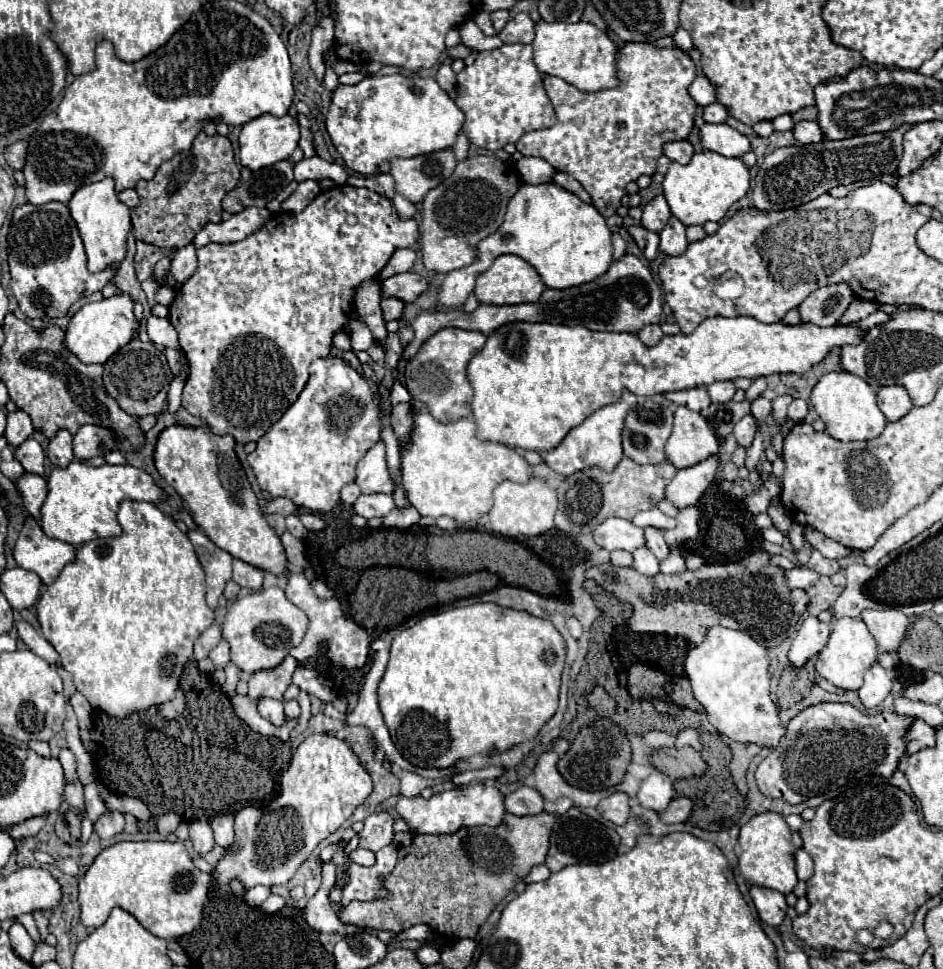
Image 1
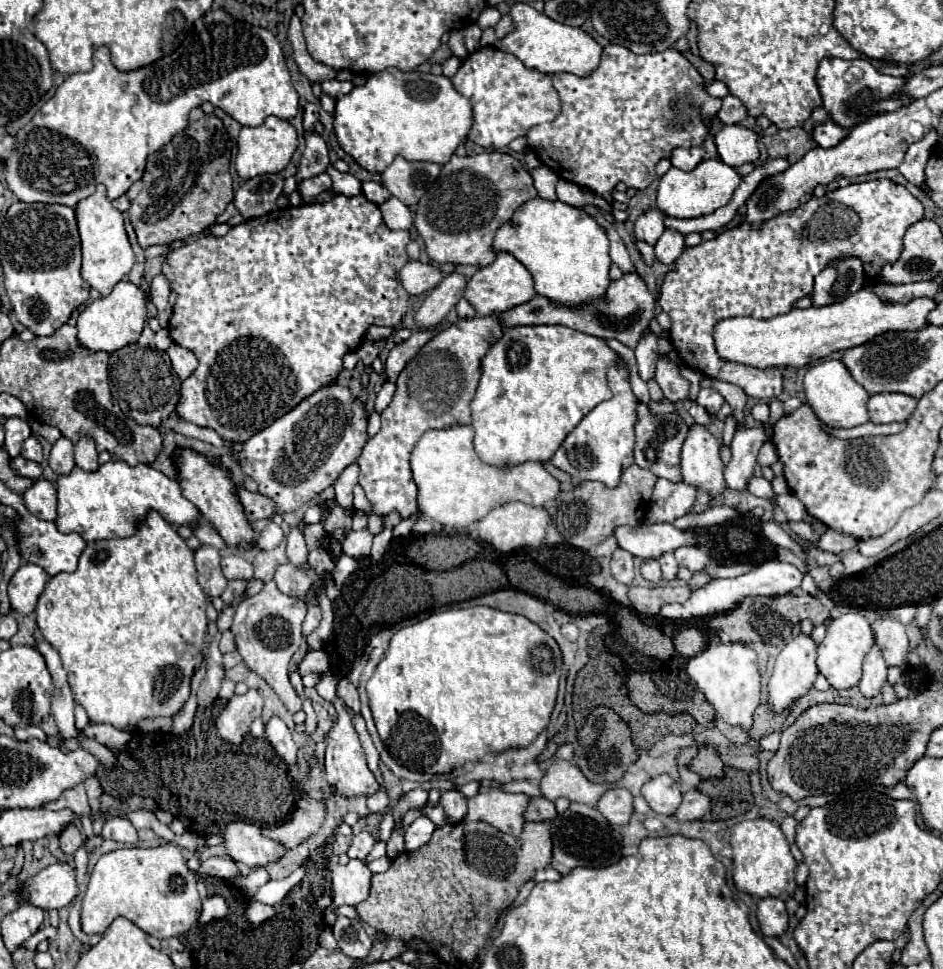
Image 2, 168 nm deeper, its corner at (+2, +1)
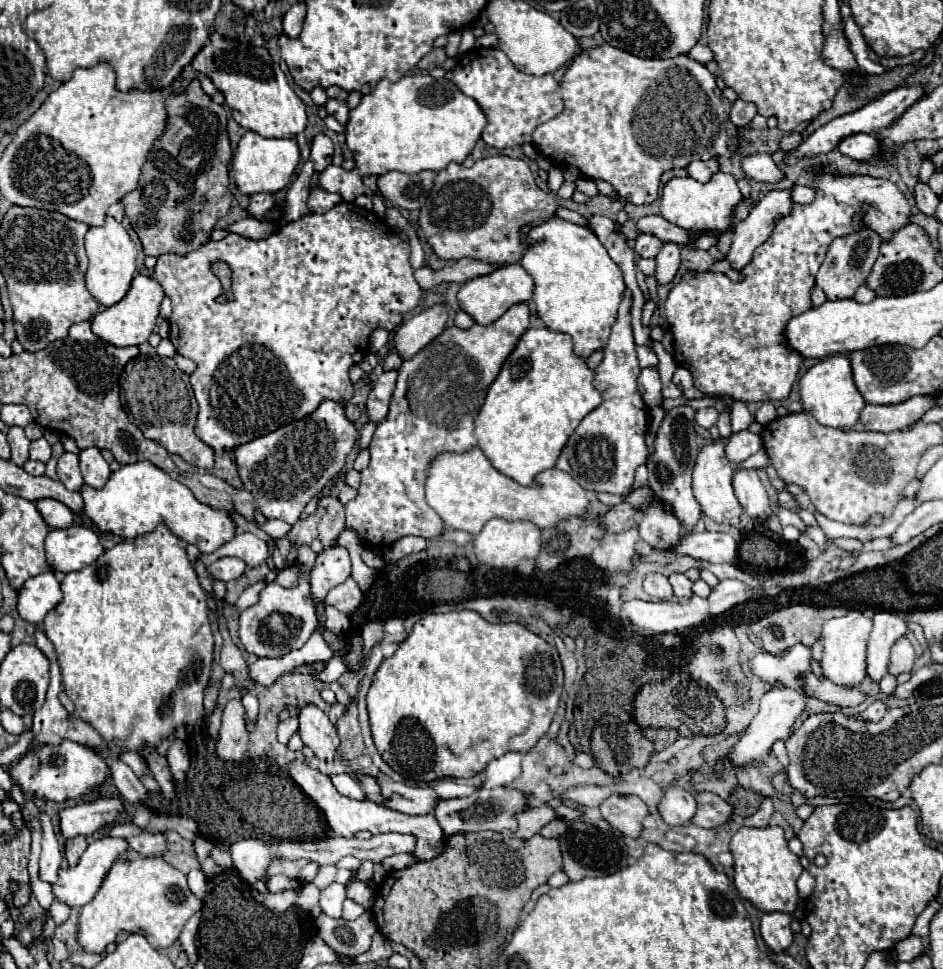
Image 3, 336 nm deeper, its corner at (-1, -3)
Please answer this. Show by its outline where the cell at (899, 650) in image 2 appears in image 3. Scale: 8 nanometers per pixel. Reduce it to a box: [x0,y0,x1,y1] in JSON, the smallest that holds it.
[888,637,916,675]

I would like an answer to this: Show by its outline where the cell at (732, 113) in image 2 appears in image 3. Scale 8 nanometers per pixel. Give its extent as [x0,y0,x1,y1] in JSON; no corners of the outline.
[730,99,756,127]

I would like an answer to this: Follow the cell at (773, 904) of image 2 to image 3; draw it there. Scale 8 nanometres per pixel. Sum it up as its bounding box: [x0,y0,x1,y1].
[760,913,792,953]

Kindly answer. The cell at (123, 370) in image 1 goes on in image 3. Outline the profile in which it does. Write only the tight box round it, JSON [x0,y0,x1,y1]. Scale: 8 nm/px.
[120,355,214,469]

